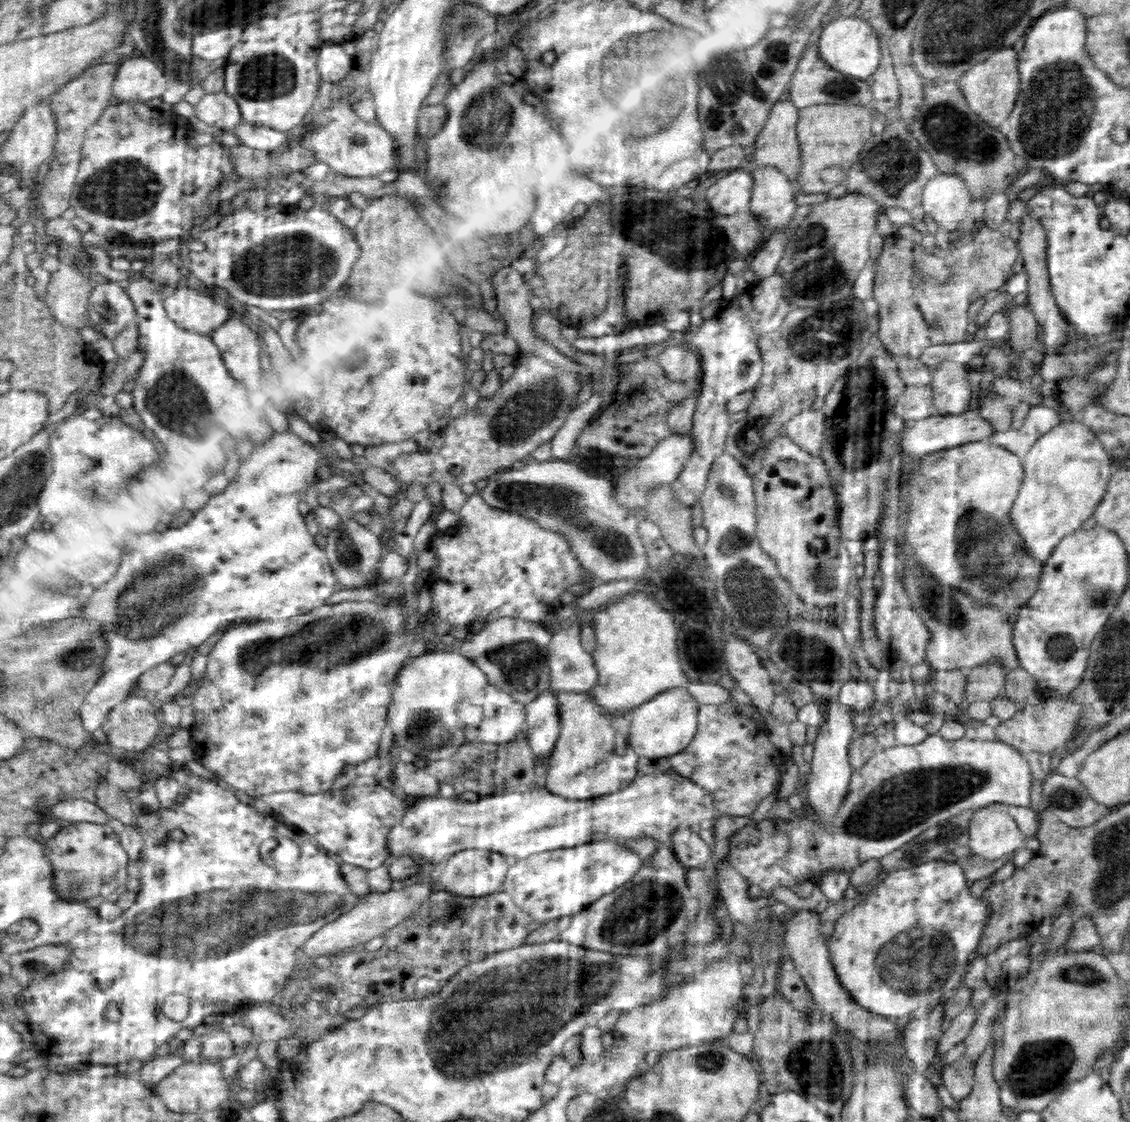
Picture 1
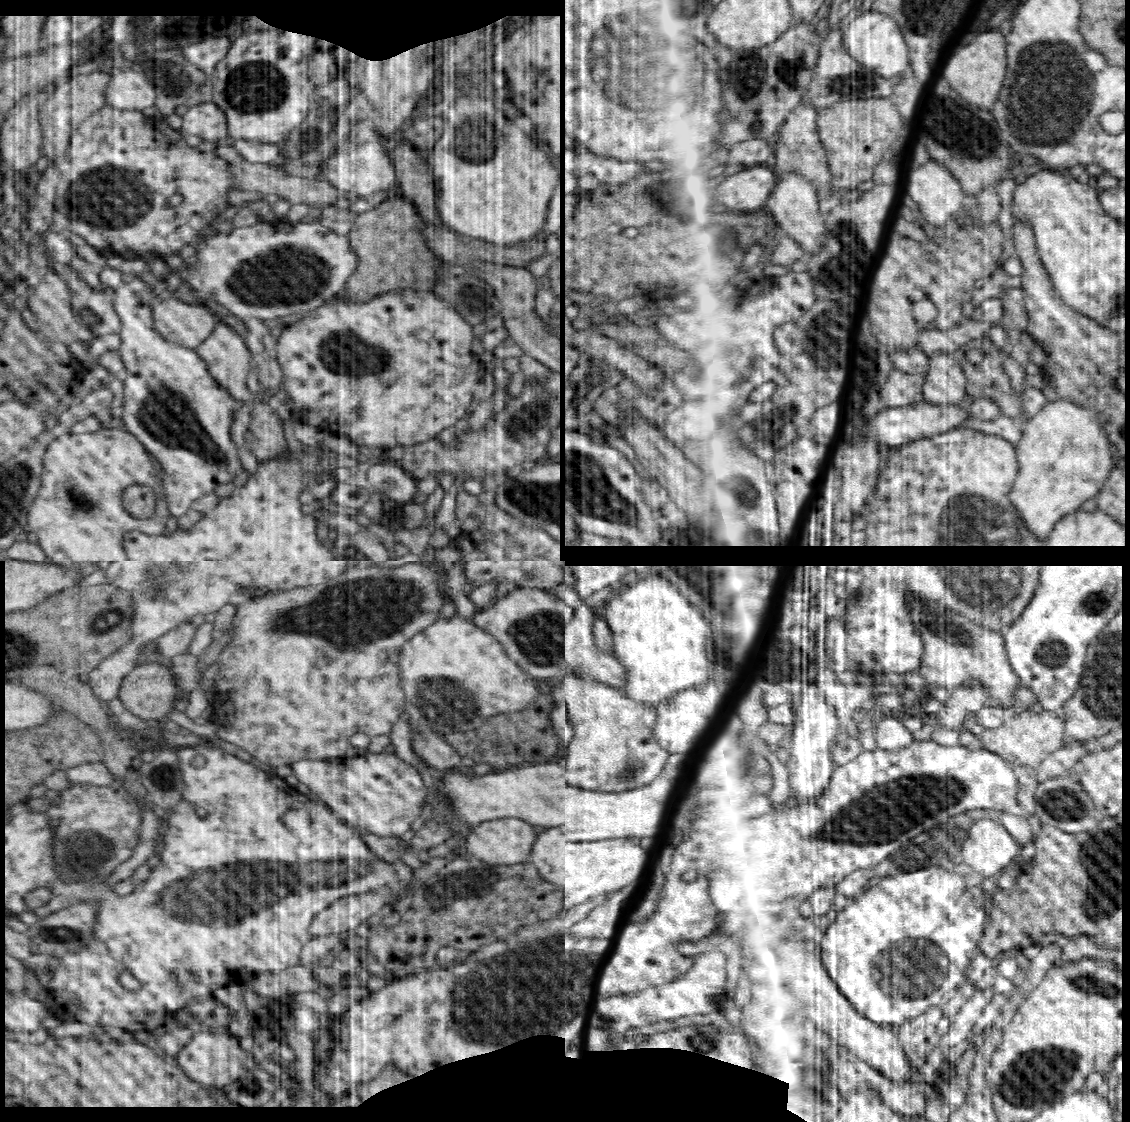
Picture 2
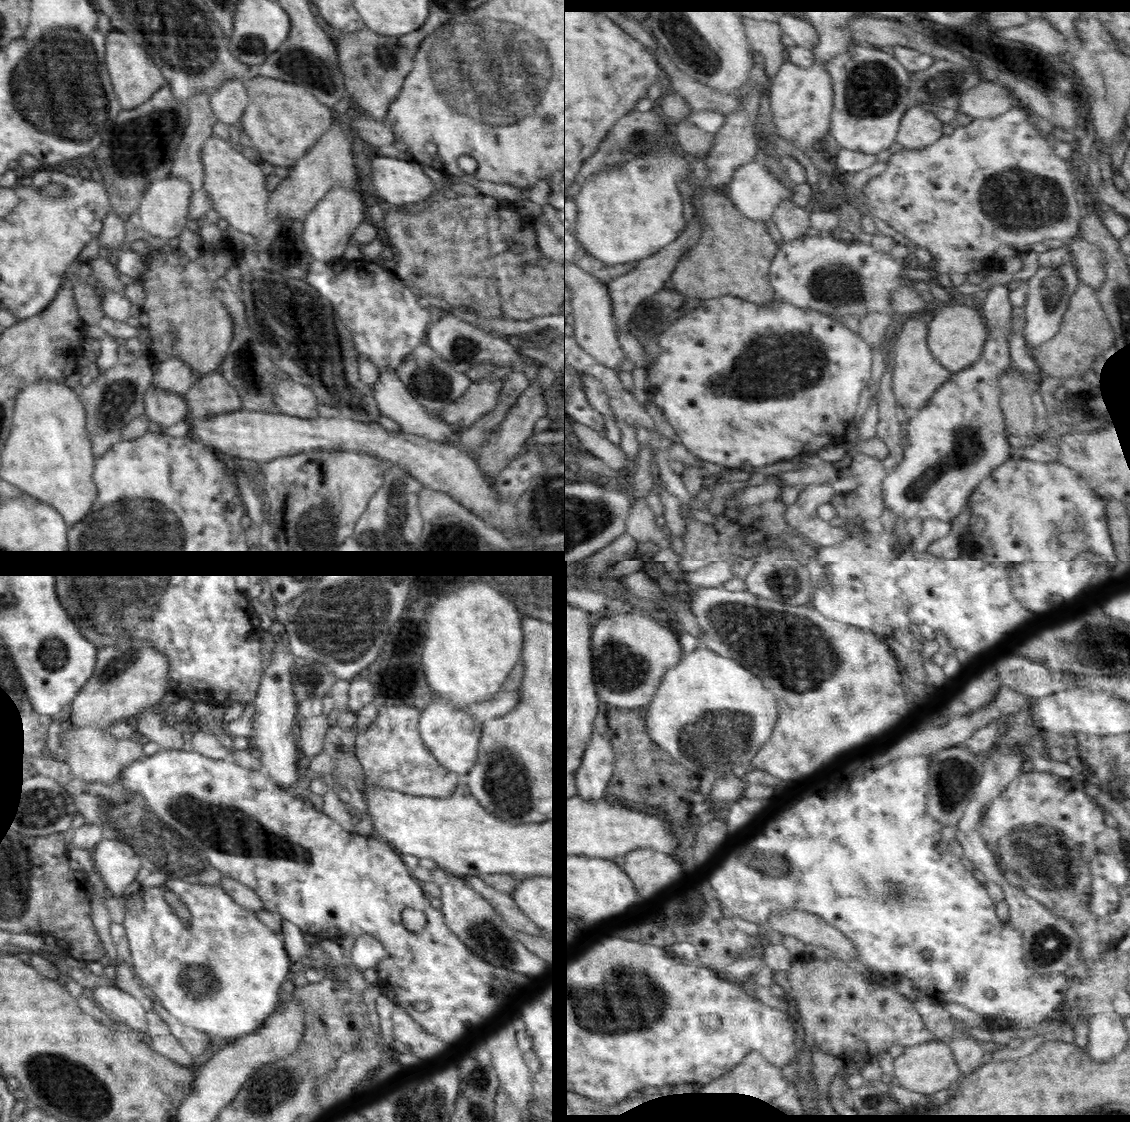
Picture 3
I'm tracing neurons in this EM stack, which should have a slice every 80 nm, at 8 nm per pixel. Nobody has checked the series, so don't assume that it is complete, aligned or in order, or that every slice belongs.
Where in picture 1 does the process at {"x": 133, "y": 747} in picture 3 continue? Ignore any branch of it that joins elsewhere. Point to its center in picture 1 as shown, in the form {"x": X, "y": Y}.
{"x": 1039, "y": 728}

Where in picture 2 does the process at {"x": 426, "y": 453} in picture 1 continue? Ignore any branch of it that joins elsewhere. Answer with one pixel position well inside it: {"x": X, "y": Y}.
{"x": 521, "y": 432}

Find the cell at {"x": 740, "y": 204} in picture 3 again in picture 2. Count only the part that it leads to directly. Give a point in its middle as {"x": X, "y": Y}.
{"x": 364, "y": 169}

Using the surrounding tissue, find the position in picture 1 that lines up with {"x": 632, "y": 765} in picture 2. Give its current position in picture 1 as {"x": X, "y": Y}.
{"x": 610, "y": 769}

